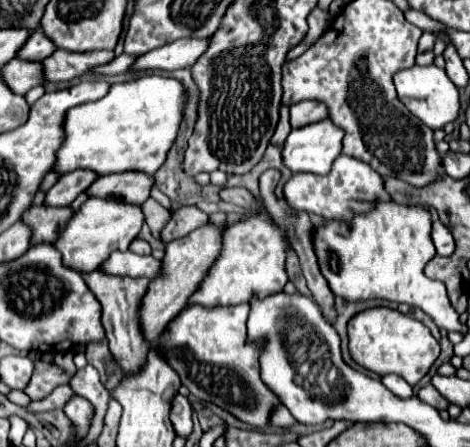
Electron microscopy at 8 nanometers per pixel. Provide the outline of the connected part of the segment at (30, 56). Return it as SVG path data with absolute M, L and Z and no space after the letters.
M35 31L35 33L31 33L31 37L25 41L25 45L19 49L17 57L23 59L23 61L41 63L41 61L43 61L45 57L49 57L53 51L55 51L53 43L51 43L41 31Z

